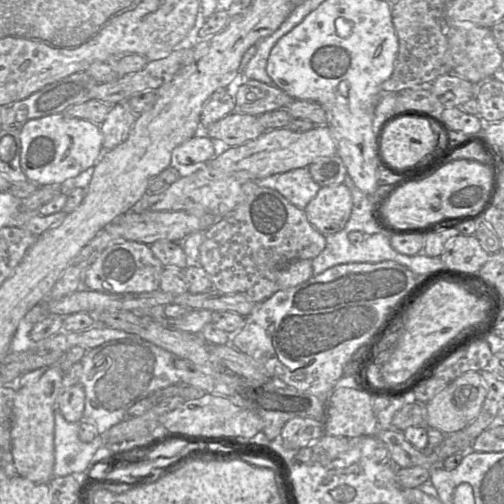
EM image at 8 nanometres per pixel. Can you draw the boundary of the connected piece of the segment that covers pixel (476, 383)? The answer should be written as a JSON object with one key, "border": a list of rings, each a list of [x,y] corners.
{"border":[[[468,371],[426,403],[425,425],[443,434],[464,430],[479,415],[486,396],[480,372]]]}

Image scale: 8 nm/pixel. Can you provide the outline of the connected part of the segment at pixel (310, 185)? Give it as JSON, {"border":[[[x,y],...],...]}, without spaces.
{"border":[[[308,167],[293,169],[259,180],[258,185],[275,189],[291,204],[302,210],[321,188],[313,180]]]}

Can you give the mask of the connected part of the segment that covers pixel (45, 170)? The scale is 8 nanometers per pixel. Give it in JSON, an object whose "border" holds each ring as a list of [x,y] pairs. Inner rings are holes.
{"border":[[[66,111],[28,121],[20,130],[20,165],[27,180],[46,186],[62,183],[95,166],[103,150],[100,125],[72,118]]]}

